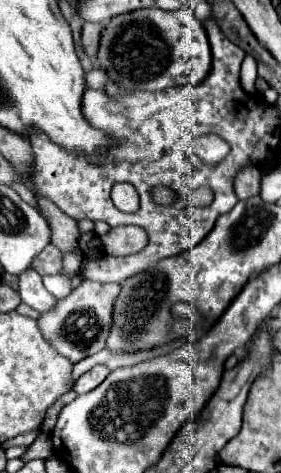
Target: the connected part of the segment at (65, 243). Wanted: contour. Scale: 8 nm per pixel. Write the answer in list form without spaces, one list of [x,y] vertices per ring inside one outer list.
[[[39,198],[39,208],[43,212],[43,216],[49,220],[53,236],[51,242],[61,250],[61,252],[69,252],[77,246],[79,240],[79,230],[77,230],[77,222],[71,220],[71,216],[67,216],[65,212],[61,212],[59,208],[55,208],[55,204],[51,204],[49,200]]]

